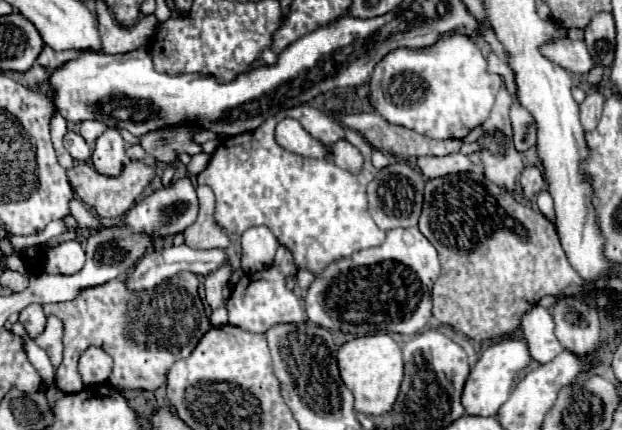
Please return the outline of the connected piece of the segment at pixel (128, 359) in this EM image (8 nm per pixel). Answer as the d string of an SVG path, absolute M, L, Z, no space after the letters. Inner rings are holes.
M180 274L170 280L170 284L162 284L152 290L144 292L132 292L126 288L124 278L114 278L106 284L86 288L78 294L78 298L70 302L58 302L58 304L46 304L44 306L46 316L56 316L64 324L64 358L62 364L56 370L56 386L62 392L78 392L82 390L82 380L78 374L78 358L80 354L92 346L98 344L104 348L113 358L113 369L108 383L118 390L158 390L162 384L166 384L166 374L172 368L174 362L188 358L200 338L212 328L204 304L198 296L198 278L194 274Z

